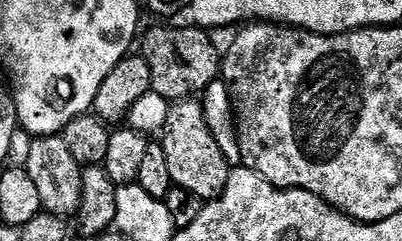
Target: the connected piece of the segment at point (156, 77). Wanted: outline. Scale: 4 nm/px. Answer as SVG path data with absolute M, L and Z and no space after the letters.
M155 24L147 35L144 33L141 38L143 50L141 56L149 64L149 76L151 77L151 89L156 90L158 94L167 98L169 103L181 102L185 98L202 95L203 91L209 88L221 74L221 55L217 48L213 48L213 40L210 33L206 30L199 30L196 26L189 28L173 27L166 24Z

